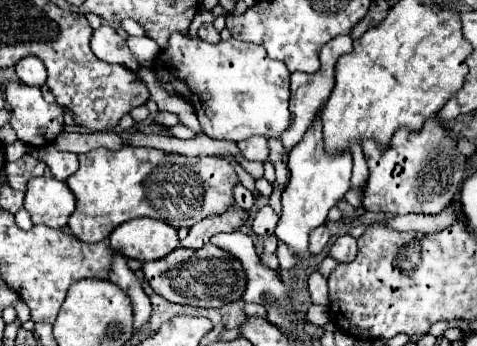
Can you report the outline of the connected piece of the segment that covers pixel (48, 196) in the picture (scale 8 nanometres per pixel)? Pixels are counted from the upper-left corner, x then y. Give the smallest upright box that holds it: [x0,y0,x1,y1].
[24,177,74,229]

